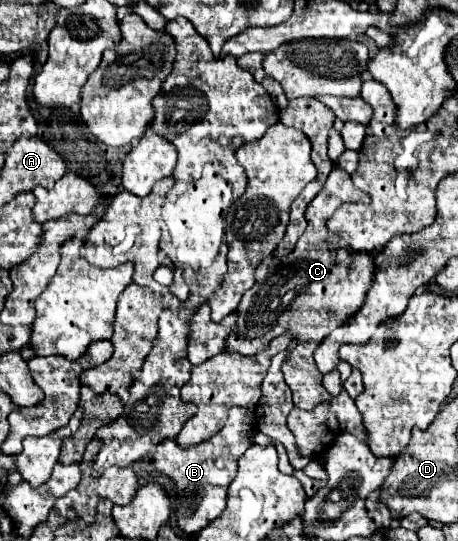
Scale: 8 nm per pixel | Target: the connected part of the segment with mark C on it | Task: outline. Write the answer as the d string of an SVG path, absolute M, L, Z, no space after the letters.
M304 242L304 246L294 248L284 258L268 256L256 270L254 286L246 290L240 300L237 308L238 330L228 338L226 350L254 356L282 332L292 334L298 338L298 346L290 352L290 358L286 358L281 370L286 384L292 390L294 404L302 410L312 410L316 404L328 402L340 422L340 430L344 434L356 436L362 442L368 442L366 428L362 426L362 414L358 412L354 400L346 392L332 396L322 386L320 370L314 362L314 350L334 328L342 326L346 318L352 318L362 308L366 290L372 286L372 282L374 254L350 254L350 250L330 248L328 242L318 242L318 246L306 246Z

